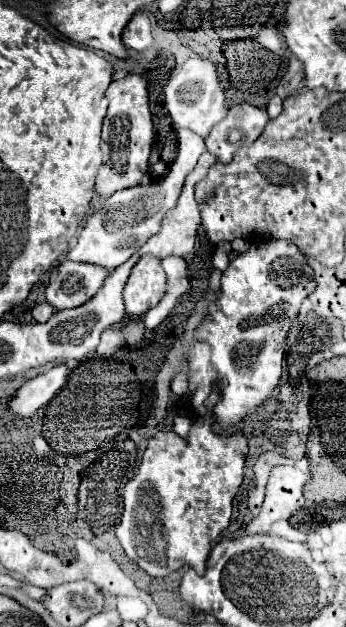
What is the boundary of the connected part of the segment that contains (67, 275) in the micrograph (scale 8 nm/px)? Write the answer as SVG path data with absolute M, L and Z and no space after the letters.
M64 260L50 274L50 282L46 286L46 300L56 310L78 308L102 288L108 274L110 272L106 268L96 264Z

